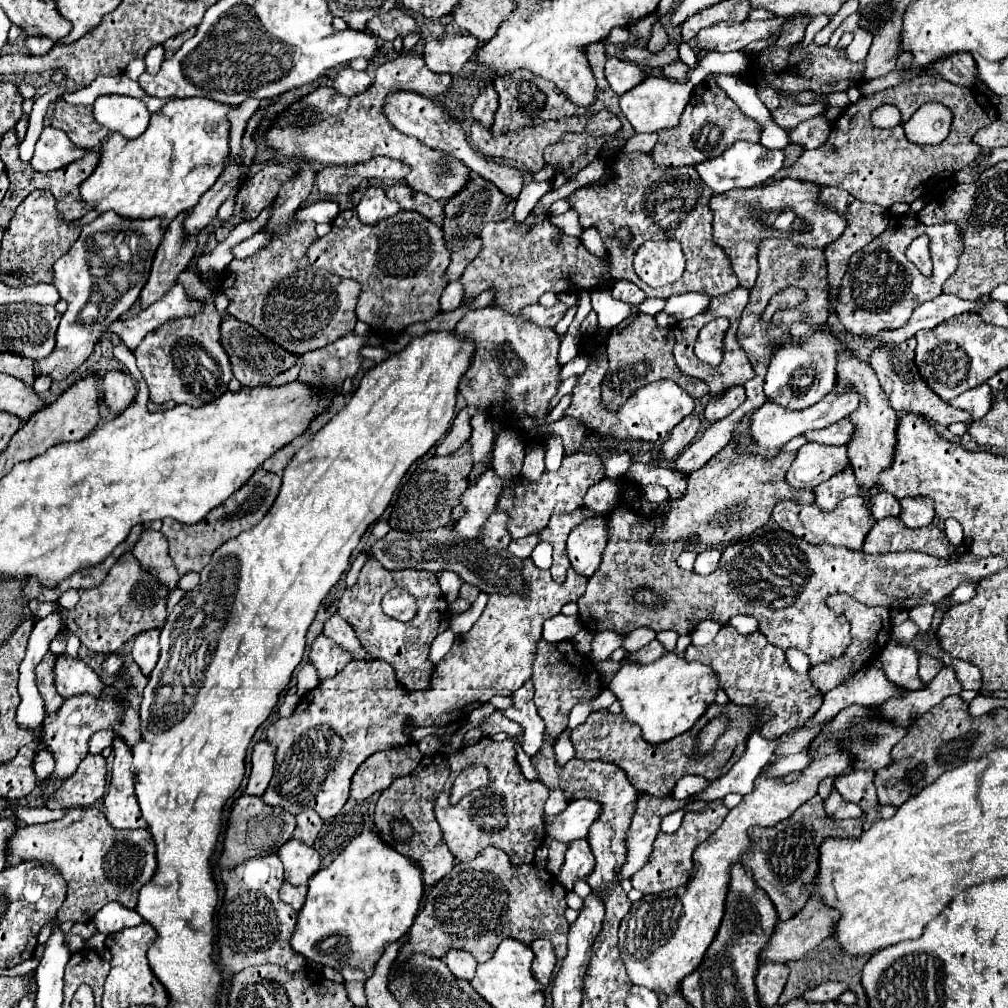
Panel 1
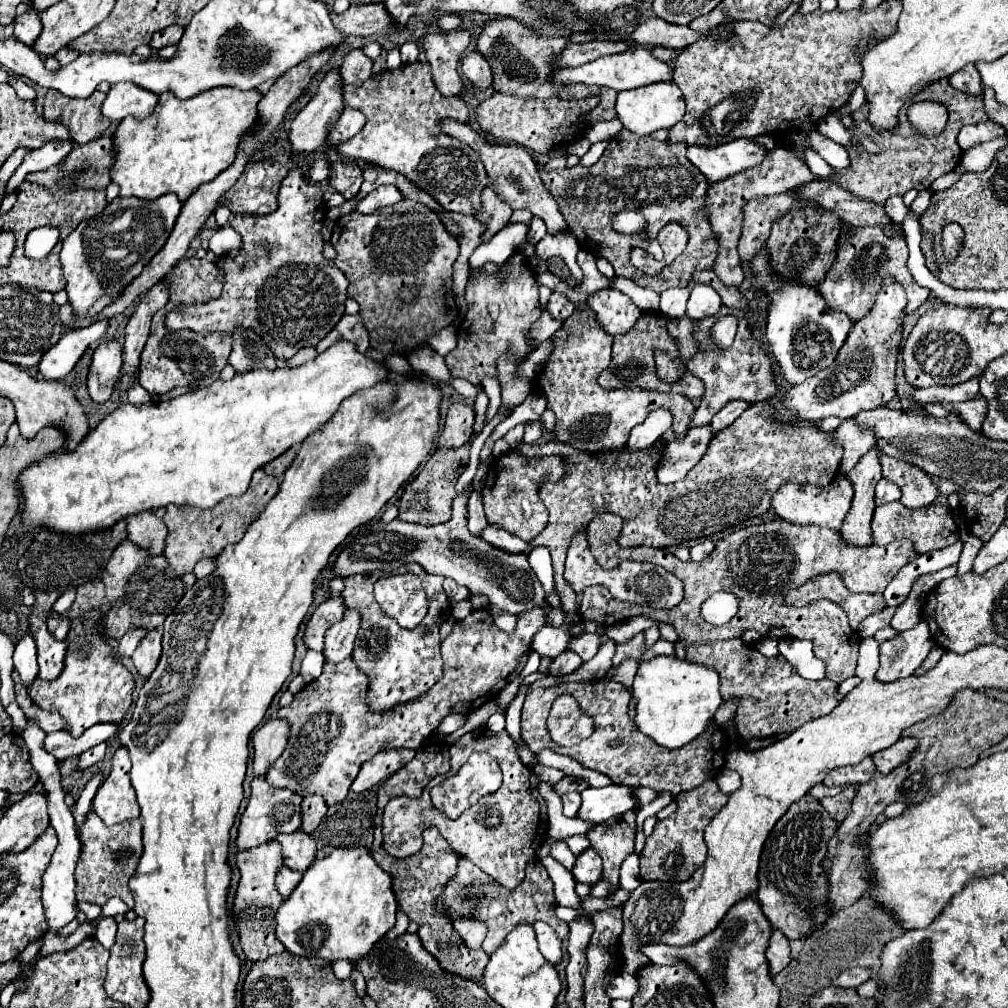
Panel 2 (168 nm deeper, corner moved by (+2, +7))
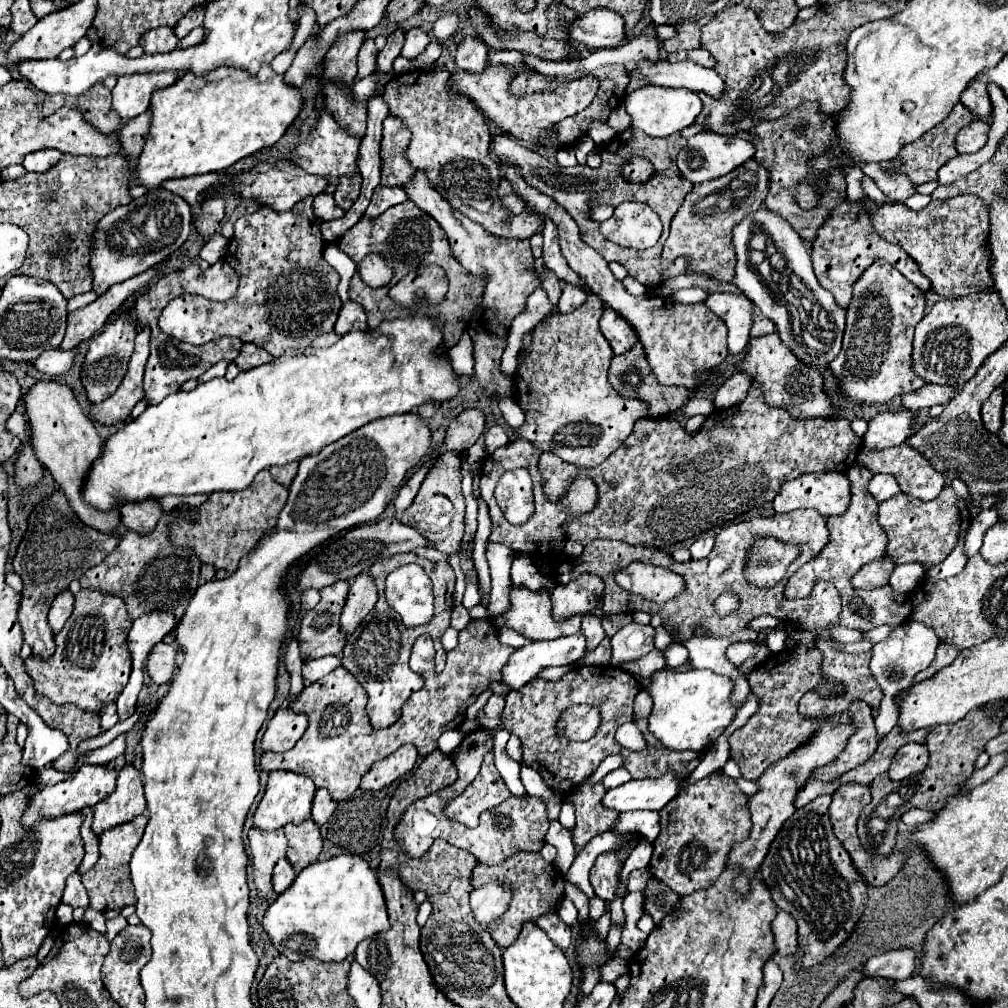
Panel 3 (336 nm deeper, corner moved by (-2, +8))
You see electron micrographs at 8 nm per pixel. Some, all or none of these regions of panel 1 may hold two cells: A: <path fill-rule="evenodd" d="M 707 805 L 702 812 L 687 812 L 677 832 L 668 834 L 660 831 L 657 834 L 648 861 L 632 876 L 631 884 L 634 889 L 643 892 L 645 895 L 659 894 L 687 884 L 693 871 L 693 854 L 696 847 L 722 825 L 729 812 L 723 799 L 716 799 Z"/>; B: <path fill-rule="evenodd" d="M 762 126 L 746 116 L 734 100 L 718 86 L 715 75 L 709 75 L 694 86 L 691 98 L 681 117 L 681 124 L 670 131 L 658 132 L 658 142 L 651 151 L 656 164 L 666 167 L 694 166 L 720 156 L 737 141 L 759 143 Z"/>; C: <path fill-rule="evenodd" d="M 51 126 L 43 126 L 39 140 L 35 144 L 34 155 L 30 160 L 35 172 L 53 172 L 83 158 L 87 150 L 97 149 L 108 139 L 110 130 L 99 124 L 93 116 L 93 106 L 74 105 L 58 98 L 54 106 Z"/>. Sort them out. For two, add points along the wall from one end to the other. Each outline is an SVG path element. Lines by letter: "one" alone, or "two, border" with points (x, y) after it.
A: one
B: one
C: two, border (51, 126), (60, 129), (76, 145), (86, 150)

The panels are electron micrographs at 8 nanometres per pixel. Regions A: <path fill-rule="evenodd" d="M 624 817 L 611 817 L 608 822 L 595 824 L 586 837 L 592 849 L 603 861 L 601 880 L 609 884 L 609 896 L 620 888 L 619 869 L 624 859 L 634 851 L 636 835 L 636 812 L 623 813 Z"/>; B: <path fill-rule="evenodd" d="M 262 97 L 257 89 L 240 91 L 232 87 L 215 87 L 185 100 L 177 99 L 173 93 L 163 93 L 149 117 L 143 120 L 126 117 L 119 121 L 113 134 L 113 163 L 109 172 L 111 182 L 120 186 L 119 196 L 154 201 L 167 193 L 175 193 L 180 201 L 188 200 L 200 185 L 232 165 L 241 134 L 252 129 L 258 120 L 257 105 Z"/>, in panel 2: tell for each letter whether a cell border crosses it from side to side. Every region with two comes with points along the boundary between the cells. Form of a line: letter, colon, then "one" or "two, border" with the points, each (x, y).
A: one
B: one

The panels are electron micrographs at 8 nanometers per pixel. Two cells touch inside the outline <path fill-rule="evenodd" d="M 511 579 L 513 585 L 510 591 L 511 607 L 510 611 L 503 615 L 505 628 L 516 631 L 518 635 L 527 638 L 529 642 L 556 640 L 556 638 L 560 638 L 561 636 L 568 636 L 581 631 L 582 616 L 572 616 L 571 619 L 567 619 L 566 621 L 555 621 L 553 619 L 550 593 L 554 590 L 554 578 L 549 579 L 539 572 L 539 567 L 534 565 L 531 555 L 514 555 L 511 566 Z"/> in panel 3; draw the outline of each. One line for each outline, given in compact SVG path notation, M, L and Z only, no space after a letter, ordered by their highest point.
M514 555L511 579L513 587L525 587L531 592L545 590L552 593L554 590L554 578L549 579L539 572L539 567L534 565L531 555Z
M513 587L510 602L510 611L503 615L503 624L529 642L556 640L581 631L582 616L572 616L566 621L553 619L550 593L545 590L531 592L525 587Z

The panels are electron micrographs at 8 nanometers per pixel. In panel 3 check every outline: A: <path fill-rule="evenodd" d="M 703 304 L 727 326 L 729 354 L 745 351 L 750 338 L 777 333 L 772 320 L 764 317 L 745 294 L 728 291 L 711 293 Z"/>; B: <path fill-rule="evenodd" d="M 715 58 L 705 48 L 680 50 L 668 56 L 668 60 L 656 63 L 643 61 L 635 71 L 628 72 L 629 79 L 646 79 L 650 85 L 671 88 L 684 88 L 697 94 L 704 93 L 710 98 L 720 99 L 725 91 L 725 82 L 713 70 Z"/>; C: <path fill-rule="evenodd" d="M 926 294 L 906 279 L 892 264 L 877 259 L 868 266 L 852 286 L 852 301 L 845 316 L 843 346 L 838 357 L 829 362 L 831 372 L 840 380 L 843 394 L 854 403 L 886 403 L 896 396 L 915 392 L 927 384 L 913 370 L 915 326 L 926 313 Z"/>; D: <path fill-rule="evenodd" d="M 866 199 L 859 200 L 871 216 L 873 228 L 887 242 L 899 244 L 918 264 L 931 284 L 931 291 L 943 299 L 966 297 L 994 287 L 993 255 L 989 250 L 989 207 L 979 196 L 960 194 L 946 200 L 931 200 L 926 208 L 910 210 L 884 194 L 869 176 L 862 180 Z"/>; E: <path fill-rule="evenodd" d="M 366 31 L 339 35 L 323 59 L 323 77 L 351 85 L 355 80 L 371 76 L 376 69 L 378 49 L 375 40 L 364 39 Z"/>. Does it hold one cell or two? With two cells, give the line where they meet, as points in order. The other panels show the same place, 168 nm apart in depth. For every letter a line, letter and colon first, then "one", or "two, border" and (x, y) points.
A: two, border (753, 305), (752, 321), (750, 337)
B: two, border (668, 61), (690, 60), (712, 69)
C: one
D: two, border (867, 198), (877, 206), (890, 202), (894, 203)
E: two, border (365, 39), (361, 43), (356, 56), (355, 79)

